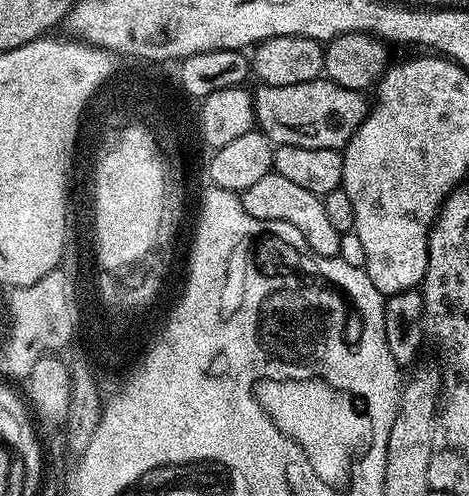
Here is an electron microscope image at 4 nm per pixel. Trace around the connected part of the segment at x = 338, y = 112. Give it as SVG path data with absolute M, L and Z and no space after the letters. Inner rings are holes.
M325 78L292 86L262 84L252 95L257 127L275 145L345 149L368 111L368 100L359 89L345 88Z

